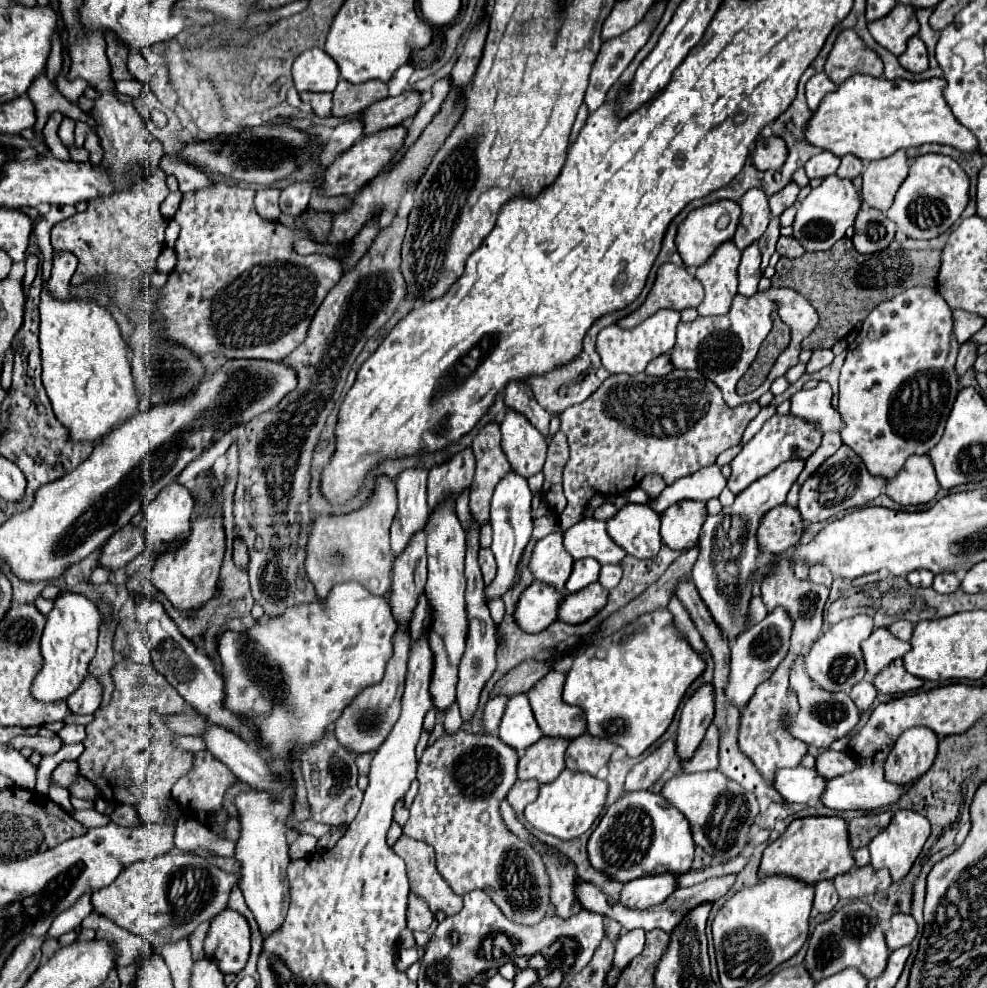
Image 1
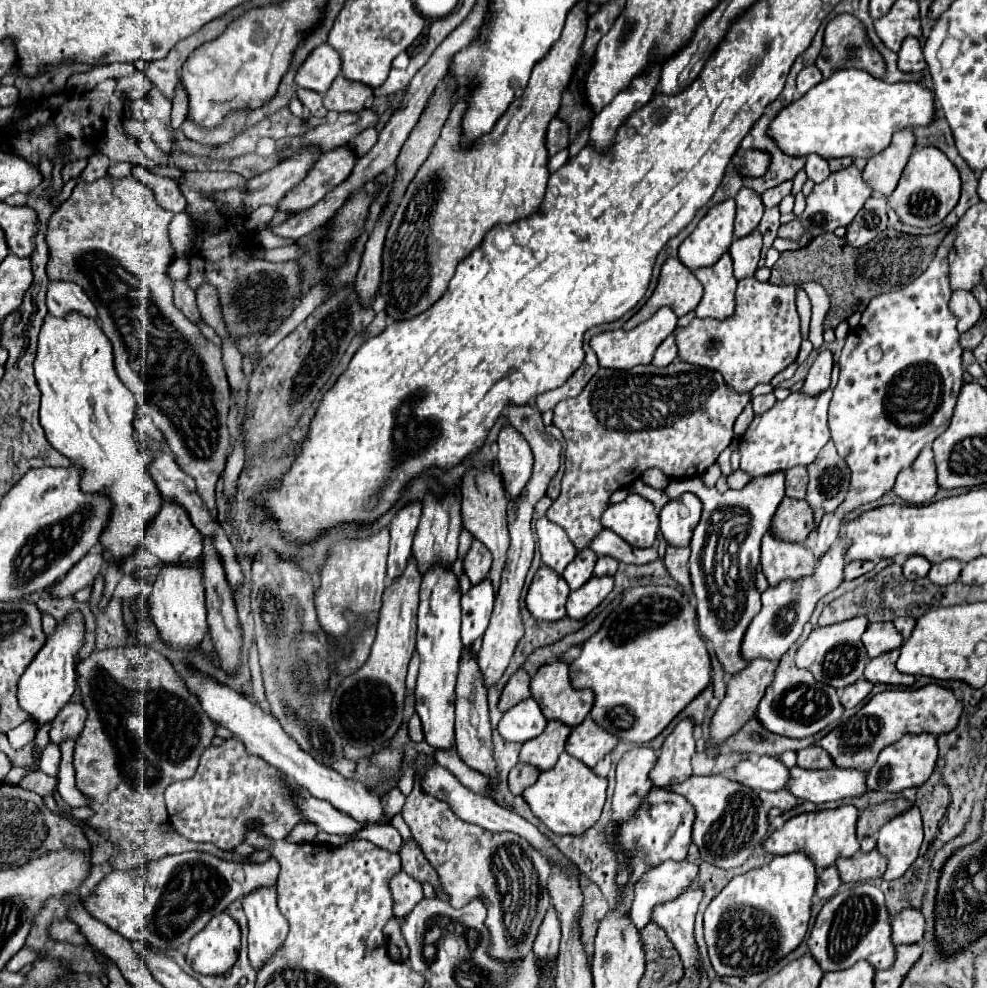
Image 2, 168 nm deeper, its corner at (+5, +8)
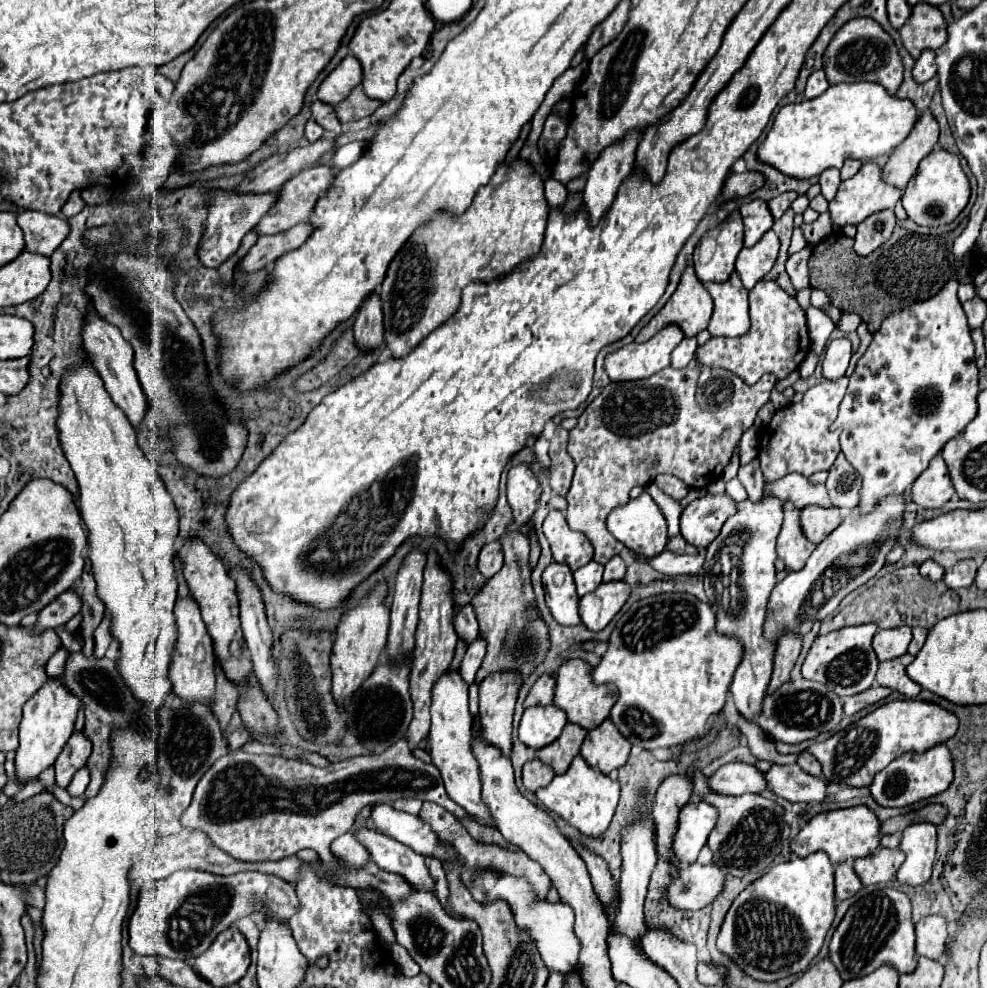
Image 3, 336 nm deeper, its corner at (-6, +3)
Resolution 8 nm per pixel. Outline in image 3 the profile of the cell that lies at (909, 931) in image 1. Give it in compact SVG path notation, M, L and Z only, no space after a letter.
M928 915L916 923L916 953L918 955L938 961L946 951L946 941L948 941L948 929L946 929L944 917Z

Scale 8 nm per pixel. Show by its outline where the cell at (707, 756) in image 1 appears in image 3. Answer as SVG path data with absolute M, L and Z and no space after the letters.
M784 633L784 637L780 637L780 643L776 645L774 673L768 685L768 693L774 693L780 685L788 681L790 671L800 655L800 649L802 649L802 637L796 637L796 633Z

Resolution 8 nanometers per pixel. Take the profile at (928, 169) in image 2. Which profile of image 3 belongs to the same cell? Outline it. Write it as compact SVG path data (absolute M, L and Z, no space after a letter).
M938 149L922 159L916 175L910 179L902 195L902 205L908 217L918 225L940 227L952 223L958 217L958 213L966 207L968 199L970 199L970 183L960 167L958 157L954 153Z

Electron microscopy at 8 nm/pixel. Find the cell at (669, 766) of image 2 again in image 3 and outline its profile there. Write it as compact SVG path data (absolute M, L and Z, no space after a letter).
M688 775L666 777L656 791L652 819L654 819L654 839L658 855L664 857L670 867L670 879L676 879L676 855L672 853L672 835L676 833L676 821L680 809L690 801L692 779Z

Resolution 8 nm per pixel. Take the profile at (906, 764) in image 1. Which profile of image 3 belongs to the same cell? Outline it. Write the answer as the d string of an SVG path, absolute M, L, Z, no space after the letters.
M936 745L924 753L904 753L902 757L894 759L884 771L876 773L874 781L870 783L870 793L874 801L882 807L906 807L946 791L952 779L954 779L952 755L946 745Z

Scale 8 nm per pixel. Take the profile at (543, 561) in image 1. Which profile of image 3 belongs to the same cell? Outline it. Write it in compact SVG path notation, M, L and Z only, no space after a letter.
M550 511L544 519L544 535L550 543L554 561L568 563L572 571L590 563L594 557L594 547L588 537L580 531L572 531L566 523L562 511Z

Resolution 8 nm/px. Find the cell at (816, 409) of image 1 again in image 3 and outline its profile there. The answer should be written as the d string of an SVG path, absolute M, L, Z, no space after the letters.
M846 337L830 341L826 347L826 353L824 353L824 361L822 361L822 375L828 381L836 381L836 379L844 377L850 357L852 357L852 347Z

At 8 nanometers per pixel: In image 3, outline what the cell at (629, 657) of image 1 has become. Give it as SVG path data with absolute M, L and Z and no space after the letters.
M662 593L636 601L616 623L610 647L598 667L594 667L594 683L614 683L620 691L610 719L618 731L630 741L648 751L658 747L676 747L694 739L706 737L710 731L708 719L722 711L732 675L742 659L742 643L738 637L716 631L716 615L710 605L688 593Z

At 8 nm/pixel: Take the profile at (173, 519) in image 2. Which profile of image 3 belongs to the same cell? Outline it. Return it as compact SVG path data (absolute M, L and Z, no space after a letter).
M190 539L180 549L180 559L184 565L184 579L190 587L192 597L198 601L202 619L206 623L206 629L214 643L214 655L218 659L218 665L222 667L224 675L236 683L244 685L250 679L252 673L252 661L244 657L242 653L242 627L240 627L240 611L238 611L238 595L236 595L236 581L230 579L226 573L226 567L222 561L212 555L212 551L196 539Z

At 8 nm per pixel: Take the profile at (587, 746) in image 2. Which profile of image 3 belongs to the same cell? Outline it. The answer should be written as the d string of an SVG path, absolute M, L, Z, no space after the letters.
M606 719L602 725L588 731L580 755L590 767L608 775L612 769L618 769L628 761L630 741L624 739L610 719Z

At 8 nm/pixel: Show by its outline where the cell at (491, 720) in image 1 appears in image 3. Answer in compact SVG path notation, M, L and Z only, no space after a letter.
M542 675L536 679L536 683L532 685L524 707L532 707L532 705L550 705L554 699L554 687L556 687L556 679L552 675Z

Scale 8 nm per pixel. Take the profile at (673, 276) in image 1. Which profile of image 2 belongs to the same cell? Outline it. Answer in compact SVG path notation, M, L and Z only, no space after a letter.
M667 258L665 264L661 266L661 274L651 298L639 308L635 316L631 316L625 322L623 328L625 330L635 328L637 324L651 318L661 306L669 306L677 316L683 316L695 310L701 296L703 288L695 274L679 258Z

